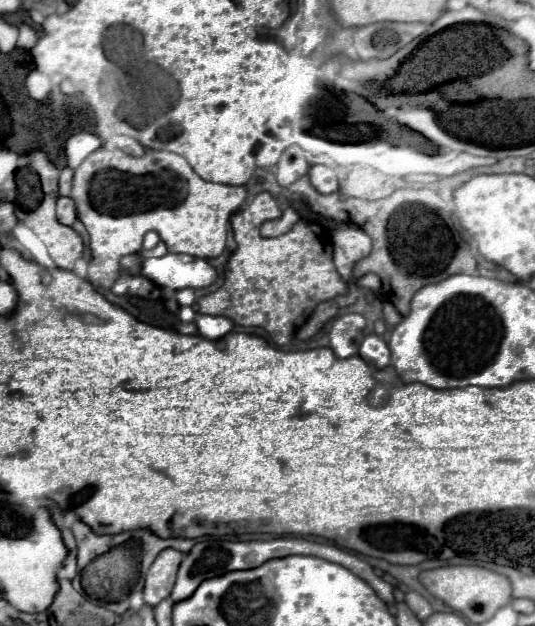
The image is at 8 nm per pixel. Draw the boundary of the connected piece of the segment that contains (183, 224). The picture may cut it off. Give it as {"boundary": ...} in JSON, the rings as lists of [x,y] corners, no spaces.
{"boundary":[[[99,149],[75,169],[71,197],[91,237],[93,259],[87,279],[111,289],[119,277],[119,259],[137,253],[143,235],[153,229],[171,253],[219,257],[225,249],[229,217],[245,201],[247,189],[203,181],[177,153],[145,151],[143,157],[131,157],[121,149]]]}

